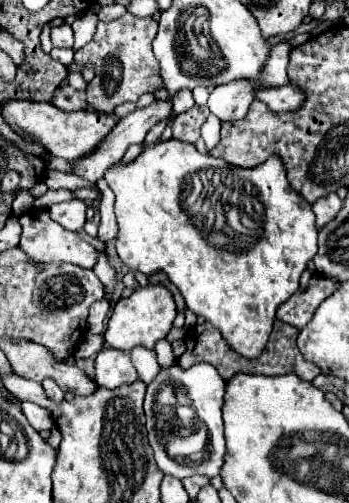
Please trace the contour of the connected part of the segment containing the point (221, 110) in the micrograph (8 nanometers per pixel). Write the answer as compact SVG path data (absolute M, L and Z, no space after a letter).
M235 80L231 84L215 86L209 94L209 110L221 122L235 122L247 116L249 104L253 102L253 88L255 82Z

